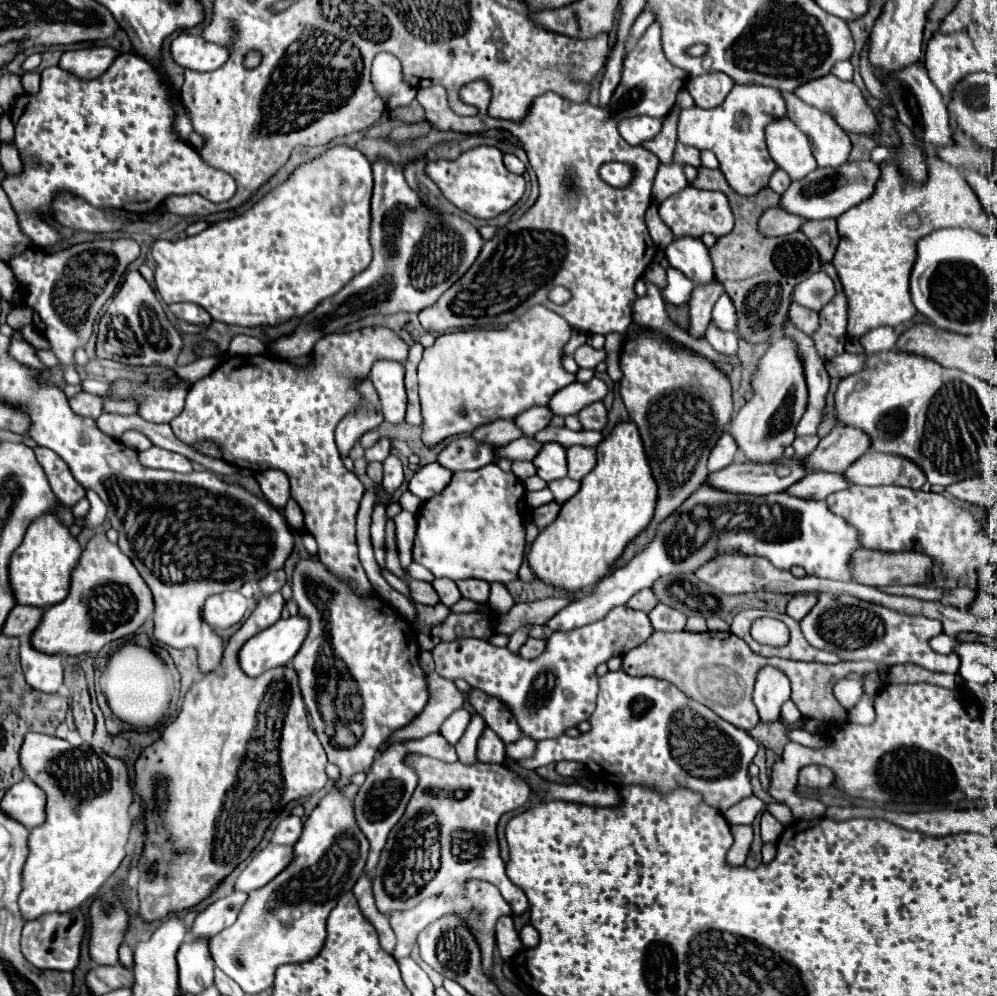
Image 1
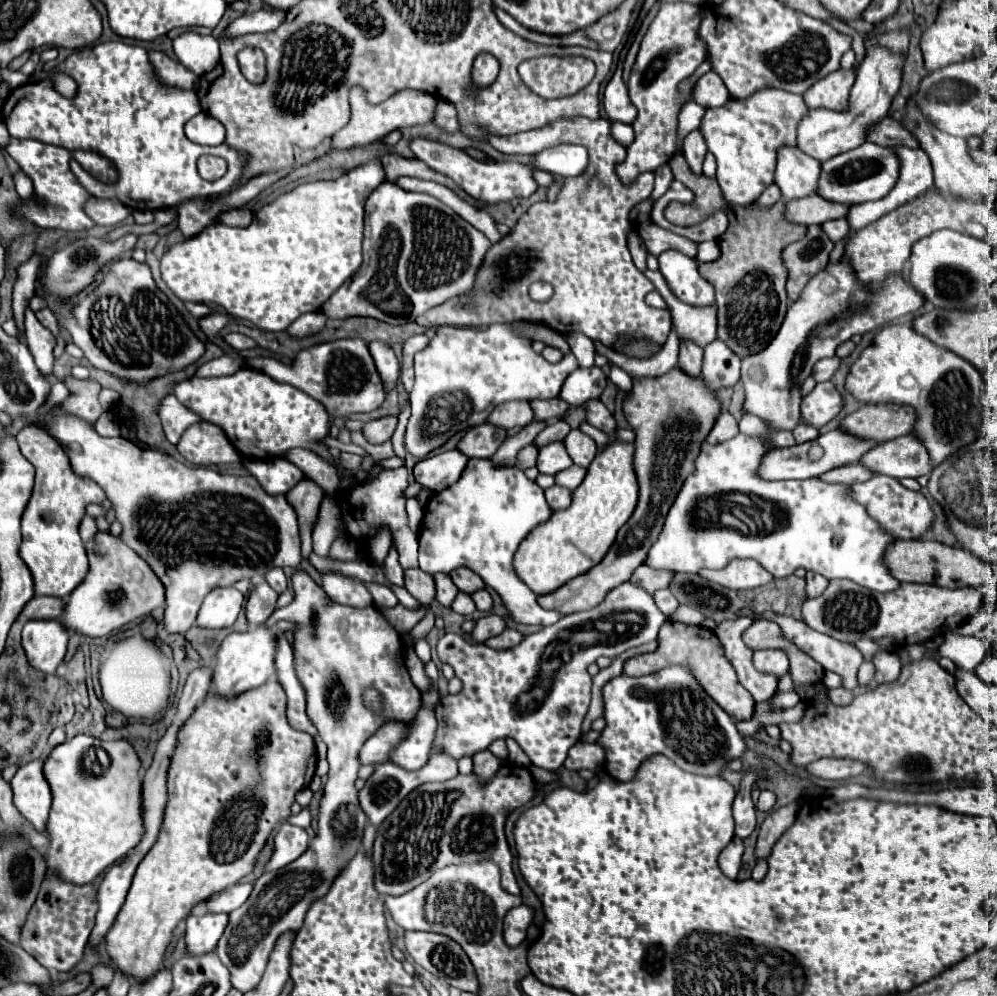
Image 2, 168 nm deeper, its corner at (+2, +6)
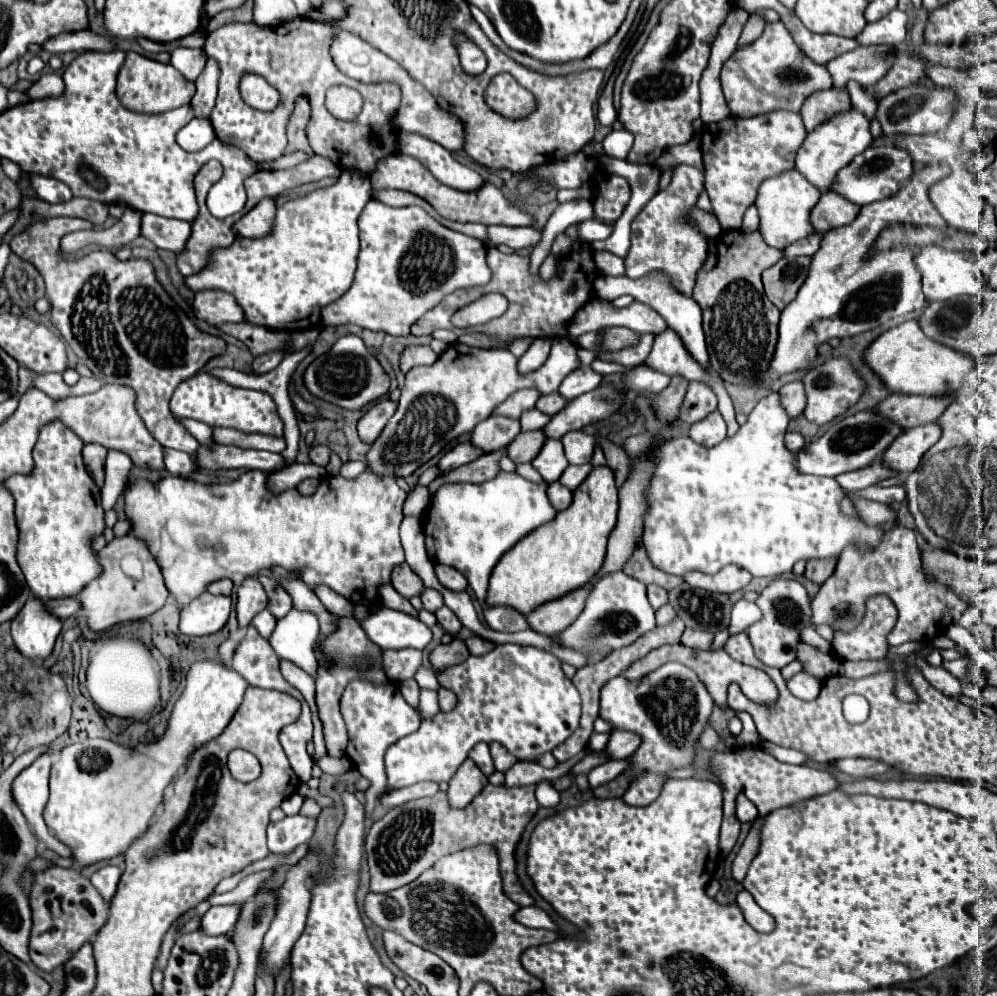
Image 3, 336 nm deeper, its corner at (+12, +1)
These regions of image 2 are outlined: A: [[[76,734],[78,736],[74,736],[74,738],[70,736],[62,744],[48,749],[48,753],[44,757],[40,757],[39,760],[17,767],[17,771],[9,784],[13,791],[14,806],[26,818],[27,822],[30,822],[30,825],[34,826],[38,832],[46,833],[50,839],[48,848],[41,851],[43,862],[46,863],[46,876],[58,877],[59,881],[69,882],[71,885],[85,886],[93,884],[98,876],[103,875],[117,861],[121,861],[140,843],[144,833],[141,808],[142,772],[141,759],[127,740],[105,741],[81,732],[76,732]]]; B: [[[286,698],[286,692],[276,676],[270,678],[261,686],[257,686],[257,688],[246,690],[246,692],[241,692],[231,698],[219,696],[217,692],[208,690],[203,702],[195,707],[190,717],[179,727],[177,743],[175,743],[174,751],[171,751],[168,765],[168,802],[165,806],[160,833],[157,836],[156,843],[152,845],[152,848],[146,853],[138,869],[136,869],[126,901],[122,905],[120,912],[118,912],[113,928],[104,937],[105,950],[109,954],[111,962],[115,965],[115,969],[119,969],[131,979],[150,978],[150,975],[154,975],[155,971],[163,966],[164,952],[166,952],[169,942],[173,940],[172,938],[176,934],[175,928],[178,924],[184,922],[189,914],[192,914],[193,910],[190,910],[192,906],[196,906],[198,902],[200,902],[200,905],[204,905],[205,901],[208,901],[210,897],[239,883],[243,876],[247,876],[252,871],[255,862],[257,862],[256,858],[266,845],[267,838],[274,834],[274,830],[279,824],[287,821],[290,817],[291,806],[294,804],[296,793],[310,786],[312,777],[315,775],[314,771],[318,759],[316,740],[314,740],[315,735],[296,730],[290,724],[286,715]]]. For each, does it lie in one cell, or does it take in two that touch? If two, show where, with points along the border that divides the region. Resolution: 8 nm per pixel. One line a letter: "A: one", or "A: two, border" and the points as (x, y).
A: two, border (44, 757), (42, 759), (42, 773), (52, 799), (44, 824), (45, 832)
B: one

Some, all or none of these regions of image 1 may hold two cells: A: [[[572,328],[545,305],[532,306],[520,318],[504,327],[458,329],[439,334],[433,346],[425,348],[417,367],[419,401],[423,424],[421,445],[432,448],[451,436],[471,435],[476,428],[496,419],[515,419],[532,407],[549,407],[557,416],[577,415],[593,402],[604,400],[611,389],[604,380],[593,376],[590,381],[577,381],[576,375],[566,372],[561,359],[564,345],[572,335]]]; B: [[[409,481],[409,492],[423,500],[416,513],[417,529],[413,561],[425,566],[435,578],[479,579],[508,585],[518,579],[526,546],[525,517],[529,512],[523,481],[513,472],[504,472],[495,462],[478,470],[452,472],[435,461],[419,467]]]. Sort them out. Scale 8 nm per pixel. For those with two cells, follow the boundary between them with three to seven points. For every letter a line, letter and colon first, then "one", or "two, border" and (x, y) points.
A: two, border (577, 381), (562, 387), (549, 400), (548, 406)
B: two, border (455, 472), (441, 491), (423, 501)

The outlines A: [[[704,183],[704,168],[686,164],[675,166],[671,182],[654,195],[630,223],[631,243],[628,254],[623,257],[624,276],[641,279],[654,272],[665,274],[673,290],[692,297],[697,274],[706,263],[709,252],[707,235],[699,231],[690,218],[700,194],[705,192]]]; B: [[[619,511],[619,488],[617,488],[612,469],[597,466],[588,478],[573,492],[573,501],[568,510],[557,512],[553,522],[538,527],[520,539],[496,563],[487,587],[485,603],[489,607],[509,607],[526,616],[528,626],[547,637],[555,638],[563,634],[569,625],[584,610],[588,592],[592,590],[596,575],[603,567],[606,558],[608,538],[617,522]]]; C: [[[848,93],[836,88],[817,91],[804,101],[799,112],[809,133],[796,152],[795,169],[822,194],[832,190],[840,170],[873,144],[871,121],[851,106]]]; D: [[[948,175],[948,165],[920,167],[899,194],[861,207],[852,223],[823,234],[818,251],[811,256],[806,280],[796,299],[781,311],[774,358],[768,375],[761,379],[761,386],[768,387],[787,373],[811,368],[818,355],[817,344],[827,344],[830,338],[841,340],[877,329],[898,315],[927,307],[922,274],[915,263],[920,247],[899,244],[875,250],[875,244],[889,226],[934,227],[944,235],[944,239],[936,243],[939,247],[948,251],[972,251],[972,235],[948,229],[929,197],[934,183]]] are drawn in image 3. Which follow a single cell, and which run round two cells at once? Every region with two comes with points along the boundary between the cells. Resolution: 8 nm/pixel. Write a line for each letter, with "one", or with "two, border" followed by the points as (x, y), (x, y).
A: one
B: two, border (593, 582), (590, 581), (579, 589), (571, 590), (566, 595), (540, 604), (526, 616)
C: two, border (851, 107), (822, 122), (809, 132)
D: one

